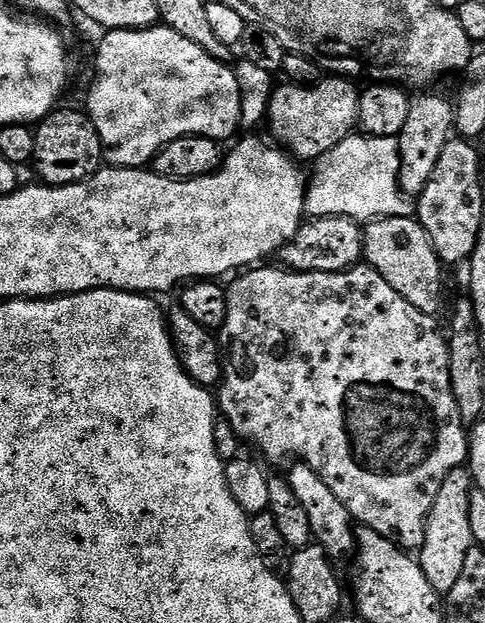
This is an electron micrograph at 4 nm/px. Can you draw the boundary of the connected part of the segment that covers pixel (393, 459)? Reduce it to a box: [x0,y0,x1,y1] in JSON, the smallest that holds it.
[216,266,468,550]

